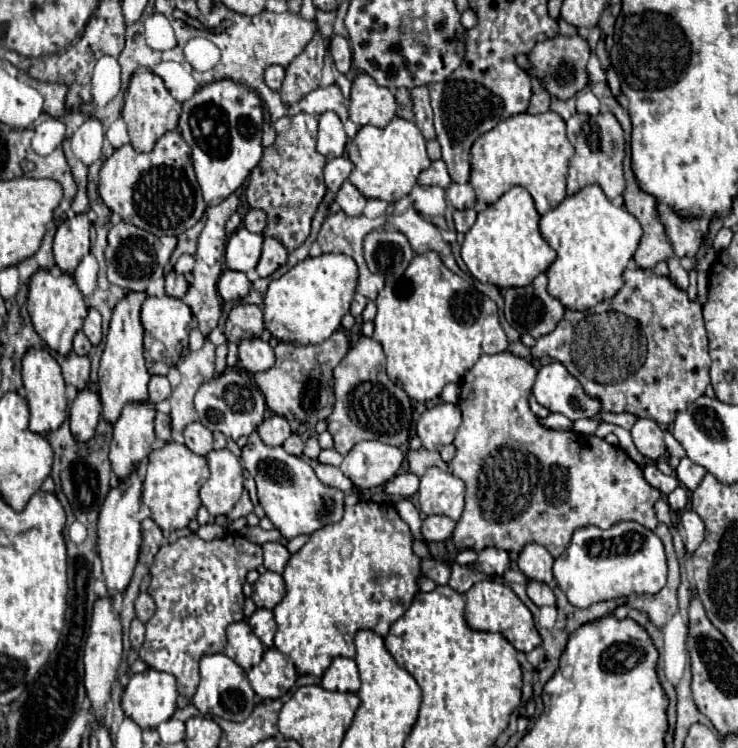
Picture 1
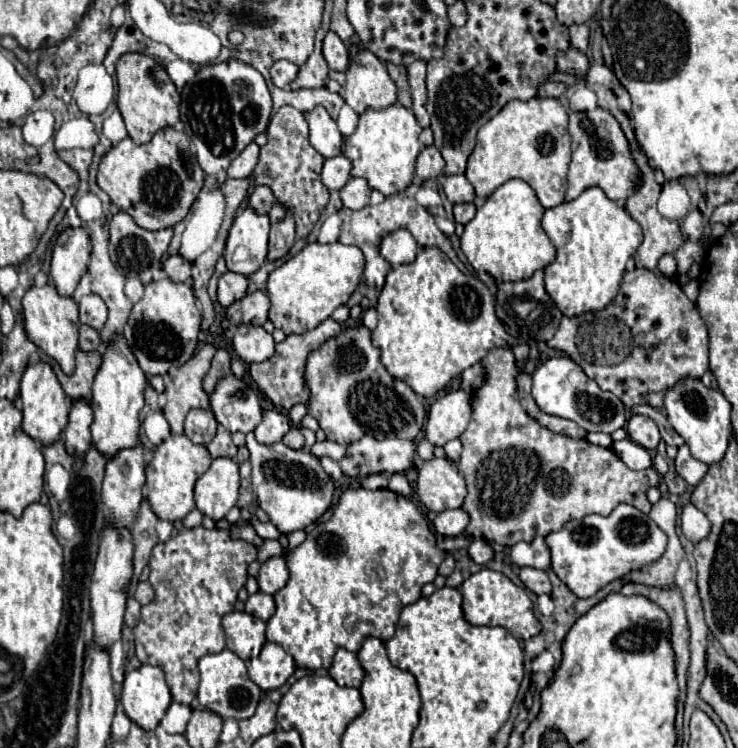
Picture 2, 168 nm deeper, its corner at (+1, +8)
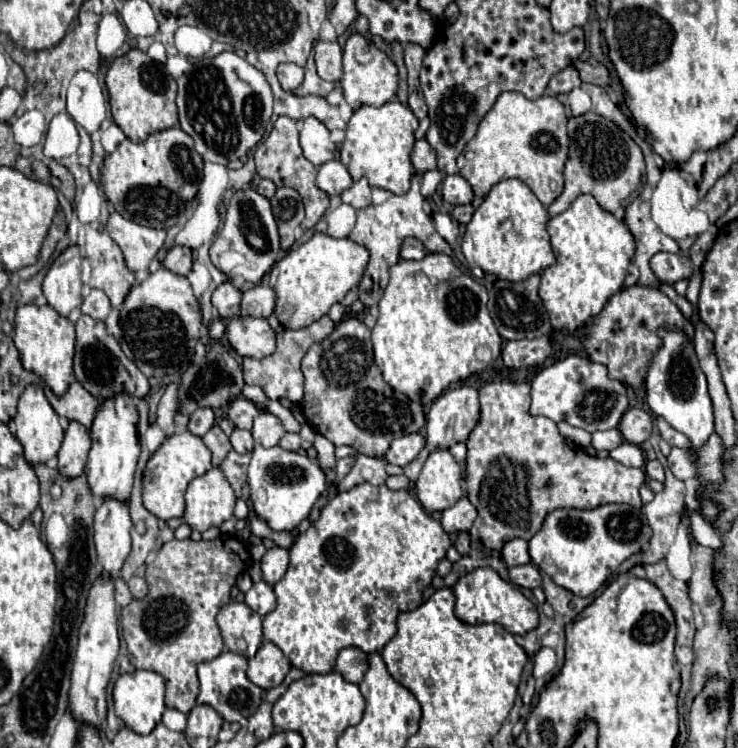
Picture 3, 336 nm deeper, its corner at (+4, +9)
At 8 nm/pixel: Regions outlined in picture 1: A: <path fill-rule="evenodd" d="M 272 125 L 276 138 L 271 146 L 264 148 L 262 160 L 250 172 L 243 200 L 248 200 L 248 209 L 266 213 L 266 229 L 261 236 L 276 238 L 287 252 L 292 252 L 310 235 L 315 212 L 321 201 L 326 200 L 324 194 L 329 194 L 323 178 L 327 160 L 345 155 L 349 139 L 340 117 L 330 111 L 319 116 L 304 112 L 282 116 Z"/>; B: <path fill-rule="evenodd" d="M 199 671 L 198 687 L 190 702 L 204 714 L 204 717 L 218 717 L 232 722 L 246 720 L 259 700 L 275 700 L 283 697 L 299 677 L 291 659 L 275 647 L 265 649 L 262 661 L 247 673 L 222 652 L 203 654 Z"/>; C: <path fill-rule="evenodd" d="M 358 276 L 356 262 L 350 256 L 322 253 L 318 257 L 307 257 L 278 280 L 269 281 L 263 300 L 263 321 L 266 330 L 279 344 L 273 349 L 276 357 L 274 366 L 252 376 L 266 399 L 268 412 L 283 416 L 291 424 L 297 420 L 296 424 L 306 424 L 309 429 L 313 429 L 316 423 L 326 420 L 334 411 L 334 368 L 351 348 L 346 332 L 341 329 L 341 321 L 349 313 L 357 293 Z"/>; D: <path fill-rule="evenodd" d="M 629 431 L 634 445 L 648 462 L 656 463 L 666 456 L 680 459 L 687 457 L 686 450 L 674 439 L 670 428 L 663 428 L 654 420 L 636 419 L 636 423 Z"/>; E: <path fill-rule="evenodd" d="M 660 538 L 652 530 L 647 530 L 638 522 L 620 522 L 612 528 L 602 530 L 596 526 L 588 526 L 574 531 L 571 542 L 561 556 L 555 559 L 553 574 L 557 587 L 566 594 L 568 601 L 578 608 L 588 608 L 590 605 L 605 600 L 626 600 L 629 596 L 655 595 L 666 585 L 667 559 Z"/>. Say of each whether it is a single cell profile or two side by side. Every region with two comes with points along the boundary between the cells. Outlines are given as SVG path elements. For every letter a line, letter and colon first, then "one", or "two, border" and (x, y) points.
A: two, border (318, 116), (315, 148), (327, 159)
B: two, border (247, 673), (246, 678), (258, 700)
C: two, border (340, 329), (334, 331), (320, 343), (308, 345), (297, 345), (283, 341), (279, 343)
D: two, border (664, 428), (663, 437), (668, 455)
E: one

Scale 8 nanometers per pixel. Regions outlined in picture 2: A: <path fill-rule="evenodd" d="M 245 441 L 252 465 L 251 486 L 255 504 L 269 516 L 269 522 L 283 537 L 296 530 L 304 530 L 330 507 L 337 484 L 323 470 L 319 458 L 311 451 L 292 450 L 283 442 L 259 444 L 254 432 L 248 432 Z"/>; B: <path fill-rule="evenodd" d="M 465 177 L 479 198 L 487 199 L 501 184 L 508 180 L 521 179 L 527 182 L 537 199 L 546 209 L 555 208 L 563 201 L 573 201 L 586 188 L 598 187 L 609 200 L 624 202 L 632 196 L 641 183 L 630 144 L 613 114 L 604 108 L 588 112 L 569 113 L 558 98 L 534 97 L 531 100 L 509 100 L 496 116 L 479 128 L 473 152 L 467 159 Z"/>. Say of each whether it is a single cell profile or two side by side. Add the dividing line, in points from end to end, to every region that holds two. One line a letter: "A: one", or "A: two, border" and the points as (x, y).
A: one
B: two, border (568, 112), (567, 131), (570, 136), (571, 158), (565, 176), (564, 200)

